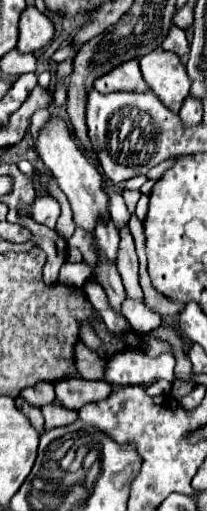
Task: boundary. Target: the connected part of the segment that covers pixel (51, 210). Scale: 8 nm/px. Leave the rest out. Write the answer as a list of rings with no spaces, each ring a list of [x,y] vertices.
[[[39,195],[31,205],[25,207],[27,217],[31,217],[33,221],[37,221],[49,229],[55,229],[59,213],[61,213],[59,201],[53,199],[51,195]]]

